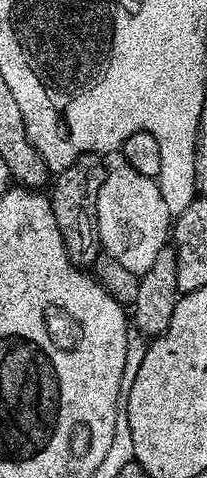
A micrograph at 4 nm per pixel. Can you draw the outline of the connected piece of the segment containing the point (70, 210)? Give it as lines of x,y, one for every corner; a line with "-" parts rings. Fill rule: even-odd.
97,154
80,156
67,170
56,173
52,181
51,210
55,210
55,222
59,226
59,234
63,234
63,246
67,246
67,258
77,268
82,270
92,269
95,258
102,255
103,249
99,230
97,229
97,203
99,190
103,187
107,164

